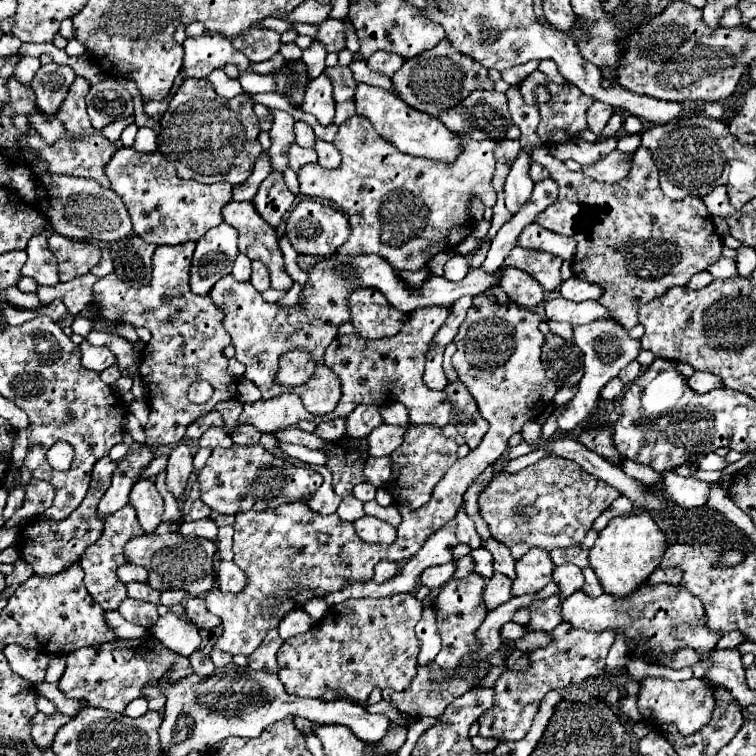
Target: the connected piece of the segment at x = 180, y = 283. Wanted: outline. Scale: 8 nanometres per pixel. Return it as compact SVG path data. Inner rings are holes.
M160 245L152 257L152 279L144 287L135 289L124 281L118 283L116 273L100 277L94 287L94 305L100 317L112 323L146 327L152 333L152 339L142 351L140 365L140 377L148 387L148 403L152 407L144 429L148 445L176 445L192 421L210 413L216 403L236 397L236 379L228 373L228 359L222 353L230 345L230 335L222 325L224 313L212 299L190 291L188 279L194 245ZM196 381L208 381L214 387L214 395L202 405L188 399L188 387Z

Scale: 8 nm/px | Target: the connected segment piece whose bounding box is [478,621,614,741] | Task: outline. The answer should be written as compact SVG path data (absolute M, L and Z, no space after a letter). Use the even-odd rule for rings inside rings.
M562 621L556 629L552 629L552 641L548 647L534 649L528 653L530 667L524 671L504 671L500 679L494 683L494 705L480 715L480 735L494 737L500 741L516 741L524 739L528 733L532 719L538 711L542 697L552 689L568 689L584 683L590 677L596 677L604 671L604 659L614 643L614 631L592 633L584 629L576 629L570 623Z

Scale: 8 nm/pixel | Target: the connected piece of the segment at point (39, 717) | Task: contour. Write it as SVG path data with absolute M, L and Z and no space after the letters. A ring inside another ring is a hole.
M38 711L34 715L34 719L31 719L31 735L34 743L39 748L50 749L52 741L54 741L54 735L56 731L66 725L72 717L66 717L62 713L54 713L54 715L44 715L41 711Z

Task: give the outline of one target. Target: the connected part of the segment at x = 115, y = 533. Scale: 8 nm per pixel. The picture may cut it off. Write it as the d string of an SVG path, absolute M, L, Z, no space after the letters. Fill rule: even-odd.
M132 505L122 507L120 511L112 513L106 517L106 525L104 525L104 533L100 537L100 541L96 541L94 545L90 545L82 559L80 559L80 567L84 569L84 583L88 593L106 609L112 611L116 609L124 599L126 599L126 585L120 583L120 579L116 577L116 567L126 563L124 557L124 543L136 535L144 535L144 529L140 527L138 519L136 519L136 511Z

